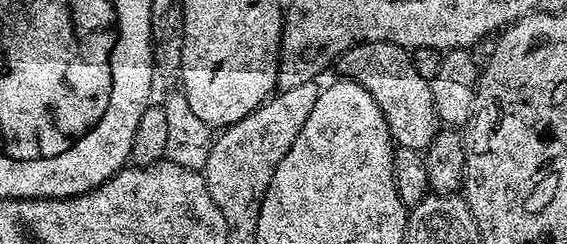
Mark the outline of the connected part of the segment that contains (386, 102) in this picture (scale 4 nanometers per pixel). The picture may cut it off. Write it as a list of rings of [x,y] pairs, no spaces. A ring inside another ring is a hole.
[[[363,42],[339,57],[338,73],[351,78],[377,100],[377,108],[385,116],[385,124],[391,133],[391,141],[398,148],[426,151],[441,129],[437,108],[433,104],[430,81],[421,76],[415,67],[415,59],[402,46],[392,42]]]

